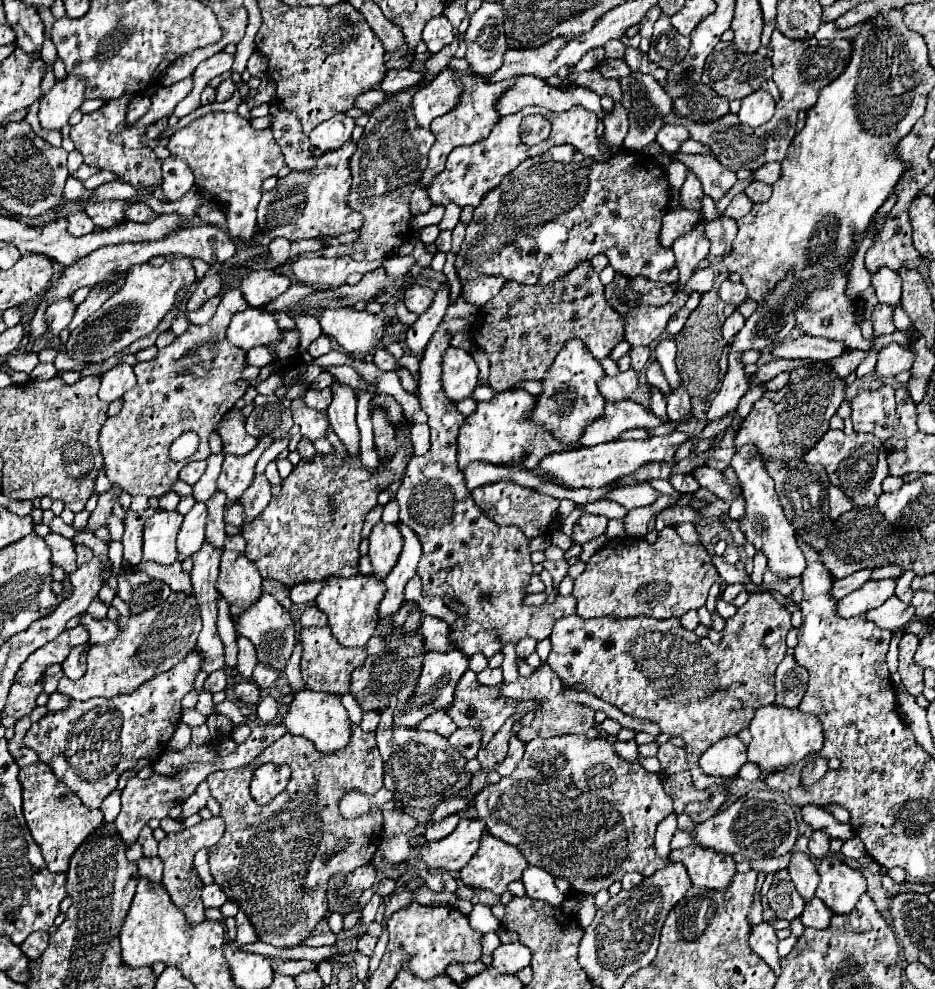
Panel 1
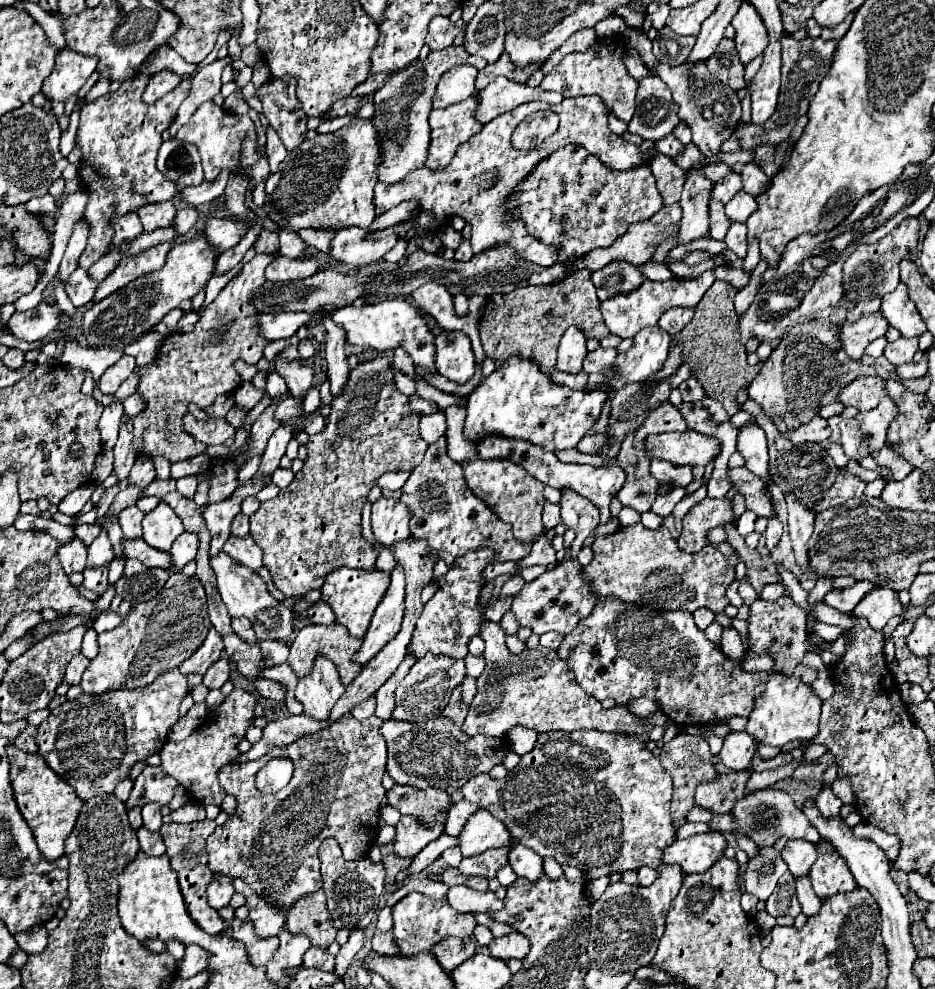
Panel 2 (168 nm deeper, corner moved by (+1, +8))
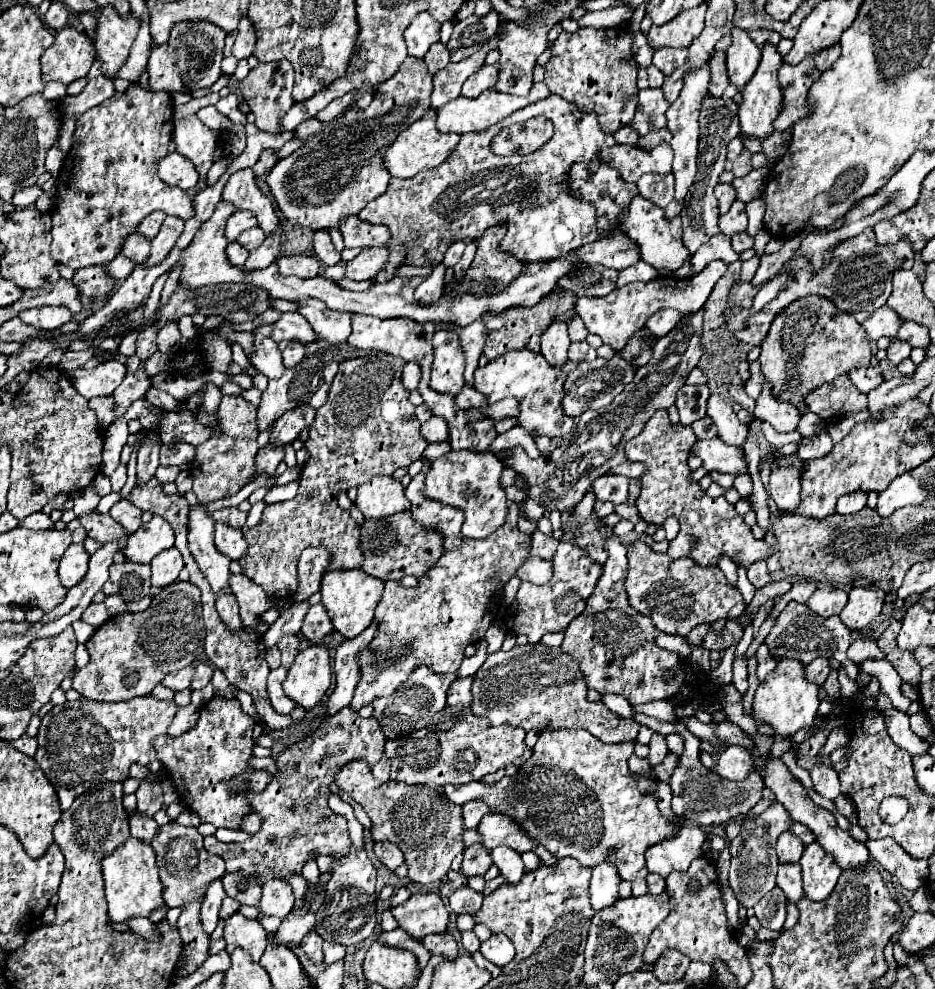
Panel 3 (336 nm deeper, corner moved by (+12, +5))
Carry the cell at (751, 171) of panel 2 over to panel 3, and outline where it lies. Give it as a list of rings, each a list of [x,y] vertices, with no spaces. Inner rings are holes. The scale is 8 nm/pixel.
[[[744,150],[738,158],[736,158],[736,162],[734,162],[734,168],[732,168],[732,174],[736,176],[736,178],[740,178],[740,176],[746,176],[750,170],[752,170],[752,166],[750,166],[750,152],[748,150]]]

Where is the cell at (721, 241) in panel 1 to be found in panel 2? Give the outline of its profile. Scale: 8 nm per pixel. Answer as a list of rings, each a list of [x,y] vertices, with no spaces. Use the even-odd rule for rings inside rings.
[[[733,223],[729,227],[729,233],[725,237],[725,243],[729,245],[729,249],[735,255],[745,257],[745,253],[747,253],[747,227],[741,225],[741,223]]]

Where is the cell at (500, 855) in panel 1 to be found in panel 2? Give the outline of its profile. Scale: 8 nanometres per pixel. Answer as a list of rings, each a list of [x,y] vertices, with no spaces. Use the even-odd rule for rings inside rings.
[[[503,847],[503,849],[491,849],[491,851],[485,851],[481,855],[475,855],[475,857],[465,857],[459,865],[459,871],[463,875],[481,875],[485,879],[493,879],[495,873],[507,865],[507,855],[509,855],[509,847]]]

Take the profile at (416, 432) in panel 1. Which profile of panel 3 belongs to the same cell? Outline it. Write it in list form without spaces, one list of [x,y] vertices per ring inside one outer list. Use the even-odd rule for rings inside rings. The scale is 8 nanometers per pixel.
[[[430,418],[420,426],[420,434],[426,438],[426,442],[442,442],[448,440],[448,424],[442,422],[442,418]]]

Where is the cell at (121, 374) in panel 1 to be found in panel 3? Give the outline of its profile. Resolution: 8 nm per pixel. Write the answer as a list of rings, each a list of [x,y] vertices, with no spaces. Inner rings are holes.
[[[108,360],[92,370],[86,368],[76,370],[72,374],[72,384],[84,398],[110,396],[118,388],[124,376],[126,376],[126,366],[118,360]]]

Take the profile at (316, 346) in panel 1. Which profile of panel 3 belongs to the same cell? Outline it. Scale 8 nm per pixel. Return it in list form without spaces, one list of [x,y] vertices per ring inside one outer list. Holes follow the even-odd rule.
[[[290,342],[290,344],[282,350],[282,356],[284,356],[284,364],[286,364],[288,368],[298,366],[298,362],[304,360],[304,344],[300,344],[300,342]]]

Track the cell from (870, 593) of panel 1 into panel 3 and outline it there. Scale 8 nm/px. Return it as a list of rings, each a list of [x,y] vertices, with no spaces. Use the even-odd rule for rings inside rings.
[[[820,586],[812,596],[810,600],[806,602],[818,616],[836,616],[840,614],[840,610],[846,606],[848,602],[848,594],[840,588],[834,588],[834,586]]]

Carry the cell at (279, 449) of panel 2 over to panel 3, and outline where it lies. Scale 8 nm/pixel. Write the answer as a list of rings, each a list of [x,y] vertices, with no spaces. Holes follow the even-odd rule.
[[[308,404],[306,406],[300,406],[300,408],[294,408],[294,410],[288,410],[282,418],[278,418],[272,424],[270,442],[274,442],[274,446],[282,446],[282,444],[288,444],[294,438],[298,438],[300,430],[312,424],[314,412],[316,410],[310,408]]]

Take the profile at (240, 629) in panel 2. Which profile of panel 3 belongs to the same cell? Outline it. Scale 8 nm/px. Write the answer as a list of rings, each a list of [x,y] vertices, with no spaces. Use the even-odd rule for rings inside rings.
[[[232,592],[220,594],[220,598],[216,600],[216,610],[218,610],[222,622],[230,628],[230,632],[242,632],[244,630],[240,614],[238,614],[238,604],[236,604],[236,598]]]

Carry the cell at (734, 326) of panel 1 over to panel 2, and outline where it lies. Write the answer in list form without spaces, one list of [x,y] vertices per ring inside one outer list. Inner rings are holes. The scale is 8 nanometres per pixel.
[[[751,277],[749,285],[737,293],[737,297],[735,297],[735,311],[739,315],[743,315],[747,311],[747,307],[753,303],[753,299],[759,293],[761,285],[763,285],[763,279],[761,277]]]

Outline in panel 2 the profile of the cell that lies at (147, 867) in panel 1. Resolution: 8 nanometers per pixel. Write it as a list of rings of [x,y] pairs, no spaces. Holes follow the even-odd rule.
[[[141,827],[137,831],[137,837],[139,837],[139,845],[141,845],[143,853],[147,853],[147,855],[163,855],[165,853],[165,843],[163,843],[163,837],[159,831],[151,833],[149,829]]]

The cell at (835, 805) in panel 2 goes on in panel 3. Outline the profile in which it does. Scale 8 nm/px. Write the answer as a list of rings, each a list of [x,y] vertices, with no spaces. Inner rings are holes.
[[[816,764],[816,766],[810,770],[810,776],[812,776],[812,782],[814,782],[814,790],[816,790],[822,798],[834,800],[834,798],[838,798],[838,796],[842,794],[842,792],[840,792],[838,774],[834,772],[832,766]]]

